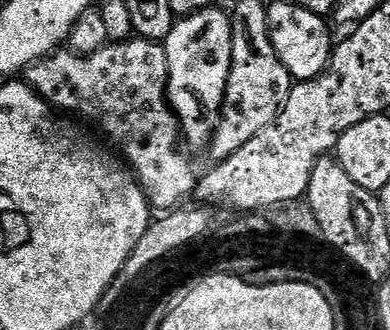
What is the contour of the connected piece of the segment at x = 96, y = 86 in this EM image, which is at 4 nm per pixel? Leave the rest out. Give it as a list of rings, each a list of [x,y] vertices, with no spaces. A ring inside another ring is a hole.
[[[140,38],[110,42],[90,56],[58,50],[27,69],[29,87],[54,109],[94,120],[115,143],[121,144],[128,167],[150,205],[161,208],[157,210],[172,210],[188,201],[185,199],[194,195],[199,179],[198,173],[193,173],[192,162],[181,153],[181,125],[169,106],[168,82],[164,43]]]

